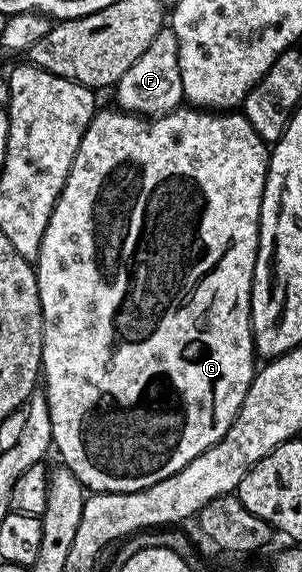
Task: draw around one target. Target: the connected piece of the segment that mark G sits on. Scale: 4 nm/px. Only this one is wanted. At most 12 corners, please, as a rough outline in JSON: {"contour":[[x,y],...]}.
{"contour":[[94,113],[35,258],[60,464],[143,491],[255,372],[270,146]]}

